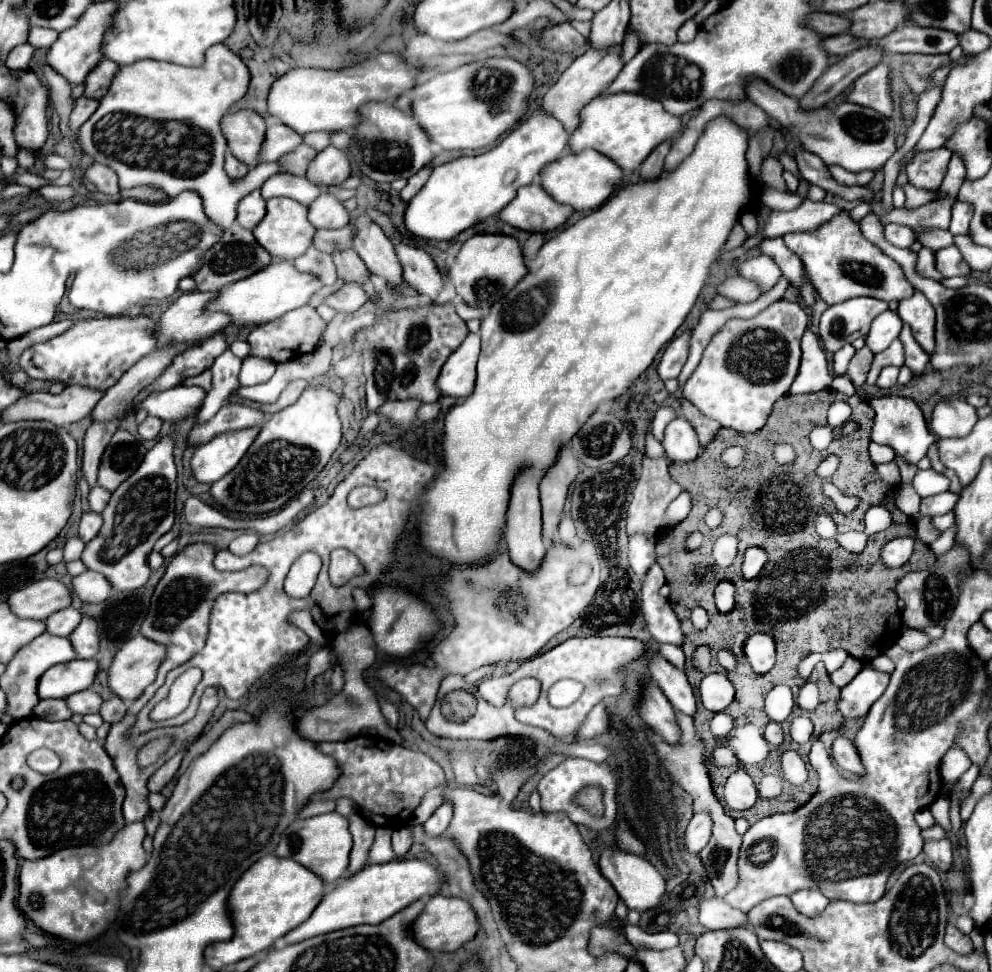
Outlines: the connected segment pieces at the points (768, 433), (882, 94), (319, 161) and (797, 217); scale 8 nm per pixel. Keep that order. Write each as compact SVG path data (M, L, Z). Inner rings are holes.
M831 388L815 392L813 400L809 400L809 396L783 396L781 400L777 400L767 424L759 432L739 434L739 432L721 428L717 438L701 452L701 456L697 456L691 462L673 462L669 466L671 478L691 494L693 510L683 522L679 522L677 526L673 526L661 536L661 544L657 544L657 564L665 570L667 584L671 586L669 602L677 618L681 620L681 630L685 636L683 652L687 656L687 676L689 676L689 684L693 686L693 692L699 694L699 682L701 682L701 672L691 666L691 652L695 652L697 646L707 644L711 650L731 648L735 650L739 660L737 668L731 674L733 686L737 690L737 698L731 702L731 706L725 708L725 712L731 714L731 718L735 720L733 732L725 738L711 736L709 720L713 718L713 714L707 712L705 708L701 708L703 714L693 716L695 730L705 746L705 756L711 756L711 748L715 746L731 748L737 760L743 764L743 770L755 782L759 782L765 774L783 774L779 760L785 748L779 750L777 746L769 744L763 738L763 730L769 724L769 716L765 712L761 716L765 694L777 684L785 684L791 690L799 690L803 686L803 678L799 678L797 666L805 656L813 652L843 648L849 656L859 660L871 660L883 654L889 646L897 642L903 628L899 624L895 584L907 572L927 570L935 564L935 554L931 552L931 548L915 538L913 518L907 514L901 514L895 508L897 488L883 484L871 472L867 440L871 440L869 432L873 426L873 416L875 412L867 400L859 398L857 394L847 398L841 392L835 392ZM837 400L843 400L853 408L851 420L857 422L859 426L847 438L839 438L835 432L835 440L831 442L831 446L819 452L809 444L809 432L815 426L827 426L827 408ZM775 444L791 444L797 452L795 462L789 466L779 466L773 458ZM727 446L741 446L747 452L745 462L735 470L727 468L721 462L721 452ZM827 454L837 454L841 458L837 472L831 476L831 482L845 496L861 498L861 504L851 514L841 514L835 508L835 504L821 494L821 488L803 488L803 478L815 482L817 478L815 470ZM787 470L795 470L795 472L787 472ZM739 492L743 492L745 498L739 496ZM875 504L885 506L893 514L893 524L889 530L873 534L869 538L867 548L861 554L857 554L857 558L853 558L855 570L849 570L847 568L849 558L843 558L847 556L847 550L841 548L837 540L819 538L819 534L813 528L813 516L817 508L823 506L825 510L829 510L829 514L837 522L839 532L849 532L849 530L863 532L865 512L867 508ZM711 508L719 508L723 512L723 522L721 528L717 530L709 530L705 526L705 514ZM747 510L749 510L749 516L747 516ZM751 518L753 518L753 528L739 530L739 522L747 522L747 520L751 522ZM695 530L701 530L705 534L705 544L699 550L689 552L685 550L683 542ZM723 534L733 534L739 538L739 552L733 564L733 578L723 578L725 570L715 568L715 562L711 556L713 542ZM899 536L911 536L915 540L915 550L903 566L889 568L881 562L879 552L885 546L885 542ZM747 546L763 548L769 560L763 568L763 576L747 580L745 584L745 580L739 576L739 570L741 570L739 560L743 552L747 550ZM723 580L733 584L741 582L745 588L741 592L735 592L735 610L727 614L721 614L715 608L715 600L713 600L715 586ZM695 606L703 606L711 614L711 626L703 632L695 630L689 620L691 610ZM755 632L771 634L777 646L777 662L767 674L755 674L743 652L745 640Z
M877 64L871 72L865 72L855 80L855 86L849 88L847 100L873 108L883 116L891 116L891 90L889 90L889 68Z
M327 146L307 168L307 178L315 184L341 184L351 176L351 158L347 152Z
M803 198L801 206L793 210L769 210L767 220L763 224L763 236L783 236L787 232L811 232L833 216L837 216L841 208L829 202L813 202Z

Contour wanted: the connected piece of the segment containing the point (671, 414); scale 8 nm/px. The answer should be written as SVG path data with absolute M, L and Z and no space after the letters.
M661 406L653 418L653 424L651 424L651 434L657 438L657 440L663 440L663 430L665 426L675 420L677 416L677 410L671 408L671 406Z

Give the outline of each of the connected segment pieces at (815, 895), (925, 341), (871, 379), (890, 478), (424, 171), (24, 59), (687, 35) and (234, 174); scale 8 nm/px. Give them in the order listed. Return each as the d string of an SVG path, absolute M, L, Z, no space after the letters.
M799 890L791 896L791 902L803 916L817 916L829 904L829 900L819 890Z
M915 290L915 294L907 300L899 302L897 310L899 318L907 322L913 330L913 338L919 346L929 354L935 350L935 310L931 302L923 296L923 292Z
M897 338L887 350L874 355L871 368L867 374L867 384L875 385L883 366L903 366L905 364L905 356L903 356L903 342Z
M891 462L891 464L877 464L875 468L877 468L879 476L883 478L883 482L887 482L887 484L899 484L901 482L899 468L897 468L895 462Z
M427 166L427 168L421 168L417 174L413 174L411 178L409 178L409 182L407 182L407 186L399 192L401 194L401 198L407 202L407 200L411 200L421 188L423 188L423 184L427 182L427 178L429 178L429 174L431 174L431 168Z
M23 44L23 46L15 46L11 52L9 52L9 56L7 56L7 66L11 68L11 70L21 70L21 68L27 68L29 66L29 60L31 60L31 56L33 56L33 46L31 44Z
M693 20L685 22L685 24L681 26L681 30L679 30L679 40L681 40L681 42L691 42L691 40L695 38L697 30L699 30L699 24L695 24Z
M227 156L227 160L225 160L225 172L231 176L231 178L243 178L247 172L249 172L249 168L243 164L243 162L239 162L235 156Z

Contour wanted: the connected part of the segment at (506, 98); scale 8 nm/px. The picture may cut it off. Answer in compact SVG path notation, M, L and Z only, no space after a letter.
M483 58L483 60L471 62L471 64L465 64L465 66L461 66L461 68L455 68L455 70L451 70L451 72L437 74L437 76L429 78L429 80L423 82L423 84L417 84L417 86L413 88L413 92L415 92L415 96L417 96L415 102L413 102L413 118L423 126L423 130L429 134L429 138L431 138L435 144L439 144L441 148L445 148L445 150L481 150L481 148L487 148L487 146L495 144L501 134L505 134L507 130L511 130L511 128L523 118L523 114L527 112L527 100L529 100L529 96L531 96L531 92L533 92L533 84L535 84L535 78L533 78L531 70L525 68L521 62L517 62L517 60L513 60L513 58Z

